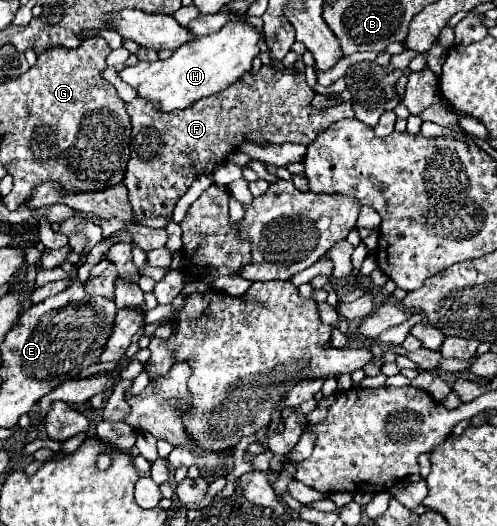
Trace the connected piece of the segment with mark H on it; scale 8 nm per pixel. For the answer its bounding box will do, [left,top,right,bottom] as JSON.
[117,21,261,113]

